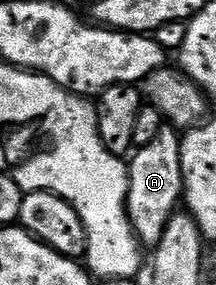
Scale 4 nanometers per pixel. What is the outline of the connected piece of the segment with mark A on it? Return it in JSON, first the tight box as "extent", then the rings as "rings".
{"extent":[128,126,184,250],"rings":[[[171,126],[160,128],[147,146],[135,149],[128,164],[128,217],[141,245],[148,250],[155,249],[156,244],[162,242],[166,222],[170,222],[178,210],[184,195],[181,139],[177,129]]]}

